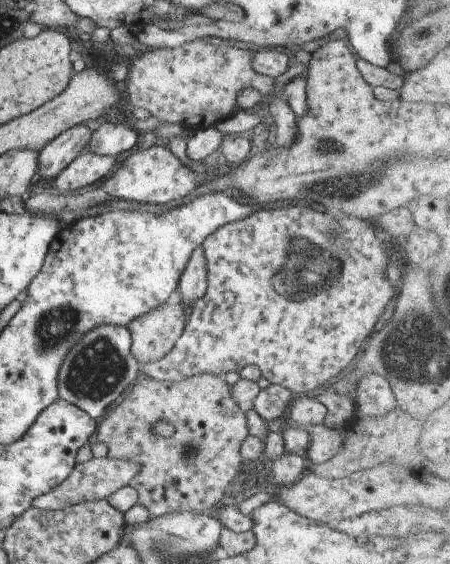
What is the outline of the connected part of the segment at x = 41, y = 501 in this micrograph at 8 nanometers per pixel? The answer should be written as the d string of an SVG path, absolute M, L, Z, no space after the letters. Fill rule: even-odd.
M92 457L86 462L75 464L70 474L51 491L36 497L31 506L40 511L59 511L68 507L73 507L81 502L94 502L106 500L111 494L126 486L130 479L138 472L139 465L131 461L122 459L110 459L105 457Z

